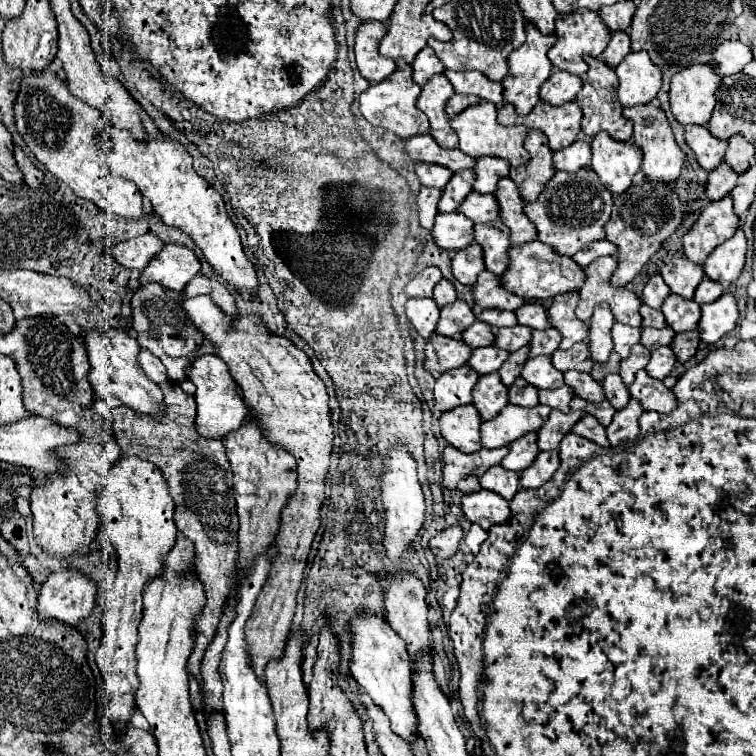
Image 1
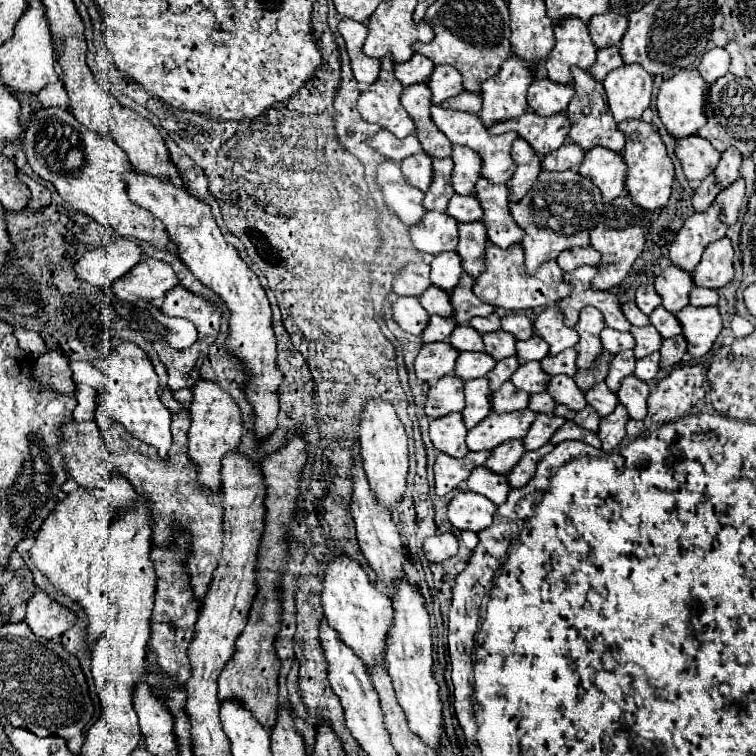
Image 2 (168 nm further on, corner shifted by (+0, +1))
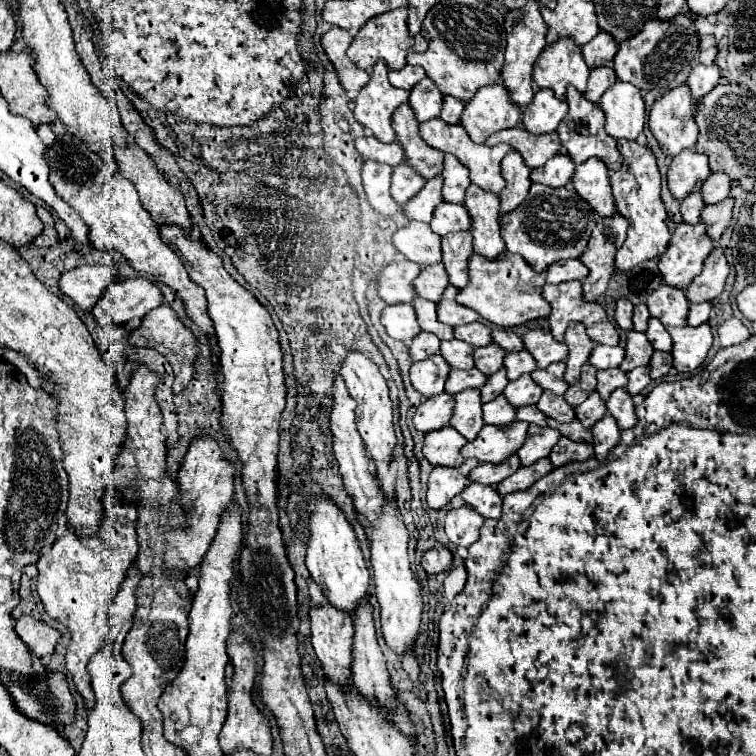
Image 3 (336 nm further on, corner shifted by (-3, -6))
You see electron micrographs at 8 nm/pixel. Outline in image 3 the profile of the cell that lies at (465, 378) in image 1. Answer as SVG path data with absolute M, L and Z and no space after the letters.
M440 393L436 397L426 399L414 413L414 425L418 431L428 433L442 429L450 423L454 415L454 395Z

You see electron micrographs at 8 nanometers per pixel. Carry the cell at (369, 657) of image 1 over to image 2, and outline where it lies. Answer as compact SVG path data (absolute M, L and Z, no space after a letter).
M337 554L337 558L329 560L327 570L323 572L321 606L329 624L339 632L341 640L355 650L367 668L371 668L373 662L385 660L387 630L391 628L391 600L375 590L357 560L347 554Z

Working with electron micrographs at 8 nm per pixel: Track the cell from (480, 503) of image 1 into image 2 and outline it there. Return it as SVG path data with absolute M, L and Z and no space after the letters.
M459 492L449 502L447 518L457 530L479 532L493 522L495 510L497 510L497 506L491 500L483 498L481 494Z

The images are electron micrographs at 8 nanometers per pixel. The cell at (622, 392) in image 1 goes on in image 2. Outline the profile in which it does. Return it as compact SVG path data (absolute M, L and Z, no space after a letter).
M599 382L595 388L587 390L587 392L585 392L585 398L587 398L587 404L589 404L599 416L611 414L611 410L615 410L615 406L617 406L617 402L619 402L619 400L615 398L615 394L607 388L605 382Z

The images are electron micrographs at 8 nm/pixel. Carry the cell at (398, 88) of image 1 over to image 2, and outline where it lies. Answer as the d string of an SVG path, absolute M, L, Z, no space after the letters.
M385 56L381 58L379 78L367 90L361 92L357 100L357 110L365 122L379 124L397 138L405 138L413 134L415 124L411 124L411 118L399 102L401 92L403 86L393 74L393 58Z

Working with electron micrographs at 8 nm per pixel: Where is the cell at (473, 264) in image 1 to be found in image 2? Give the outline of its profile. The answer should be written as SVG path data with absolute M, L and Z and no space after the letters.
M443 252L431 260L431 284L441 290L451 290L463 274L461 258L453 252Z

